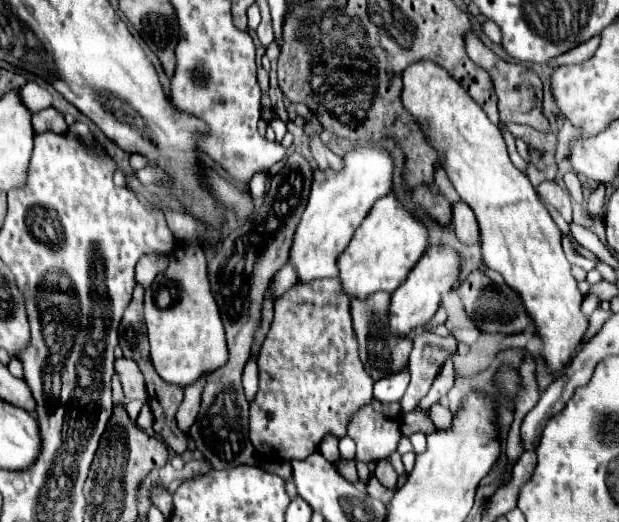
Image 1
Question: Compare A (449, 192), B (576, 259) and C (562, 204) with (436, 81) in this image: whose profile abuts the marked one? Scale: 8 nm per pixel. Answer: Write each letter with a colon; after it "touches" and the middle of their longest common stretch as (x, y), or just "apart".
A: touches (450, 181)
B: touches (564, 251)
C: touches (539, 197)

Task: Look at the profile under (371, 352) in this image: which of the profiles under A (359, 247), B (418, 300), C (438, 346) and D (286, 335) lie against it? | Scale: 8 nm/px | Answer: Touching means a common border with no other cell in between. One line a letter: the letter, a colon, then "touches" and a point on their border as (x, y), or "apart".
A: touches (370, 294)
B: touches (388, 319)
C: touches (410, 352)
D: touches (357, 342)

